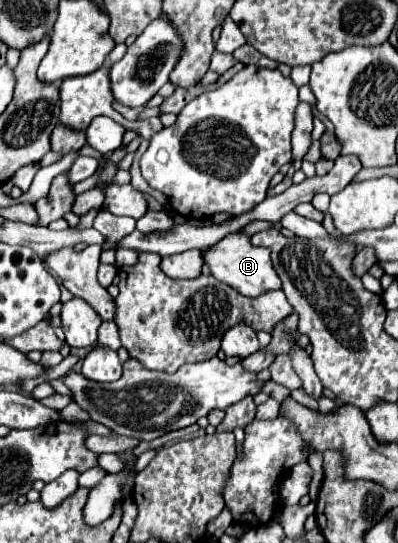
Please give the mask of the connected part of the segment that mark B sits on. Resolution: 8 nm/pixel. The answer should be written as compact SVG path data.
M232 232L226 234L220 242L216 242L210 248L202 250L204 262L208 264L212 276L228 286L232 286L234 290L238 290L244 296L258 296L266 290L276 290L280 288L280 278L272 268L270 262L270 250L268 248L260 248L260 246L252 246L250 238L244 232Z

